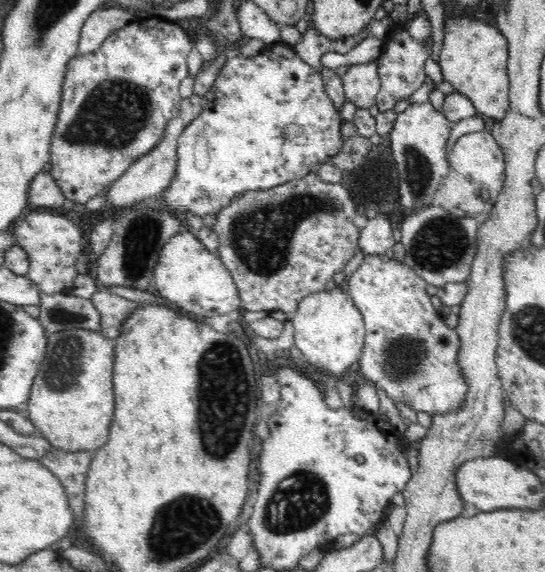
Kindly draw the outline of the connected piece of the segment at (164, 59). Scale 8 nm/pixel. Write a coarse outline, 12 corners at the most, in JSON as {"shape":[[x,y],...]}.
{"shape":[[150,16],[67,63],[51,135],[87,203],[163,137],[194,47]]}

